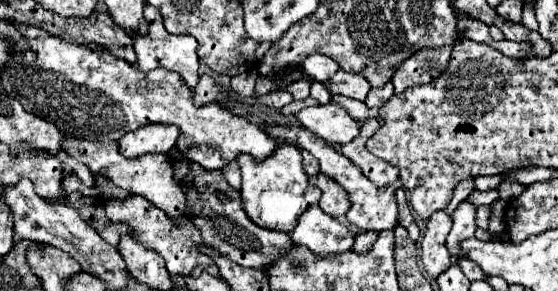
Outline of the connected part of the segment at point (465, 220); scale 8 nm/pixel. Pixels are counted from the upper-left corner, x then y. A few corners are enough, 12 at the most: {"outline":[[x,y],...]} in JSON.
{"outline":[[461,202],[453,212],[447,250],[459,258],[461,242],[475,234],[475,206]]}

